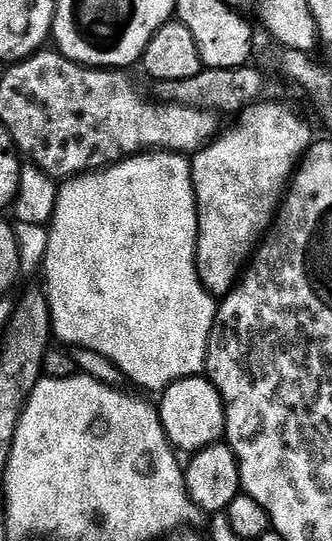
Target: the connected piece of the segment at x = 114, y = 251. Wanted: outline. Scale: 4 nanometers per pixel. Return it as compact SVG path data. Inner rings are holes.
M150 150L142 152L140 156L131 156L112 164L109 168L103 168L99 172L91 172L84 176L74 176L60 185L57 194L57 205L53 211L53 218L47 225L49 231L49 241L45 244L45 284L43 283L43 291L49 297L49 309L51 310L51 318L53 319L53 336L61 339L65 344L74 344L80 350L88 350L103 354L116 366L121 372L122 377L126 381L134 380L141 388L158 388L164 390L170 384L176 384L179 380L188 380L190 376L201 376L205 372L205 355L207 354L207 346L209 345L209 335L213 329L213 320L217 316L218 305L215 303L214 297L205 291L205 287L201 285L201 280L197 277L196 258L192 252L193 249L193 233L197 231L197 195L193 192L193 169L190 161L184 155L167 152L164 150ZM81 192L141 192L141 196L84 196Z

